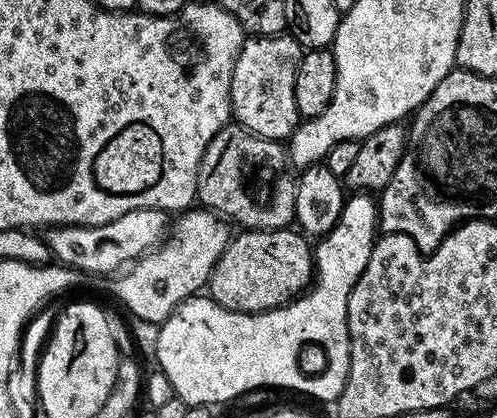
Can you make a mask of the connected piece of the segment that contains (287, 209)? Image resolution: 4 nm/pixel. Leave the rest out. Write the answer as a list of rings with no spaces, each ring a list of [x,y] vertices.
[[[231,122],[208,142],[204,158],[200,158],[196,178],[196,200],[201,207],[217,212],[231,225],[242,230],[276,230],[295,223],[295,173],[288,152],[279,141],[254,136],[241,124]]]

